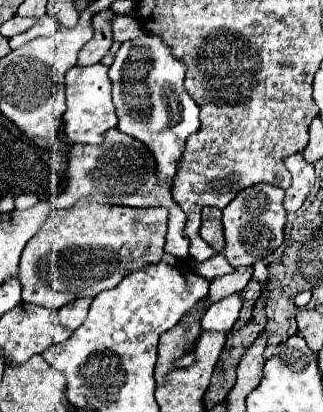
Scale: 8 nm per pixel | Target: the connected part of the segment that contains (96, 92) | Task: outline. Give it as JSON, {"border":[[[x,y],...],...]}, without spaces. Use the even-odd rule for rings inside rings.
{"border":[[[93,64],[93,66],[74,66],[65,76],[65,95],[67,112],[65,120],[65,134],[71,142],[79,144],[99,144],[103,142],[103,134],[109,128],[117,126],[117,114],[111,100],[111,80],[107,76],[107,66]]]}

